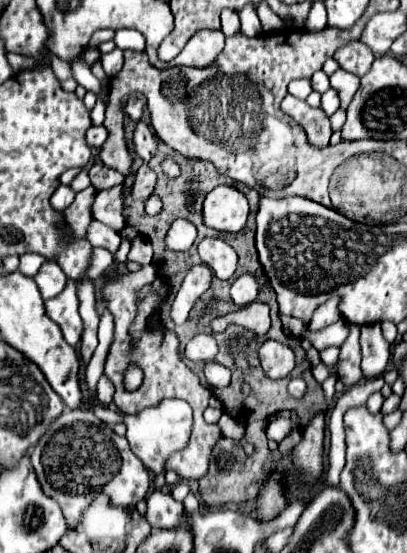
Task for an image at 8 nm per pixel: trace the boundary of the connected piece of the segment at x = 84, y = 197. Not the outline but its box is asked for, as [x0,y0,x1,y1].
[63,187,95,237]

